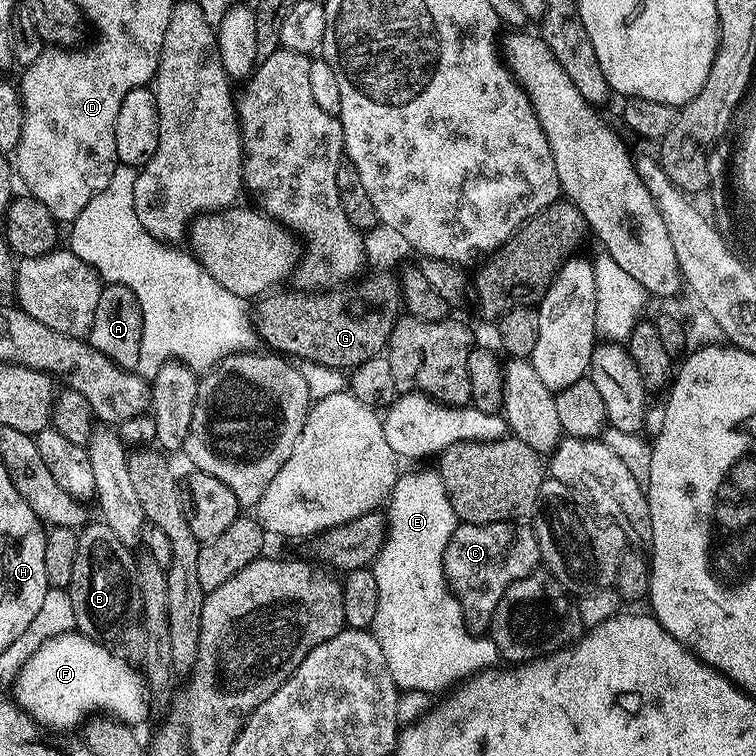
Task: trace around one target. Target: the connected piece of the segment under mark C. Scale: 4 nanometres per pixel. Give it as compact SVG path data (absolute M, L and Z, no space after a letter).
M514 520L493 524L457 523L446 546L444 576L460 604L466 627L477 634L487 633L494 610L498 610L498 602L502 602L502 594L506 594L514 582L533 575L541 564L535 531L527 523Z

